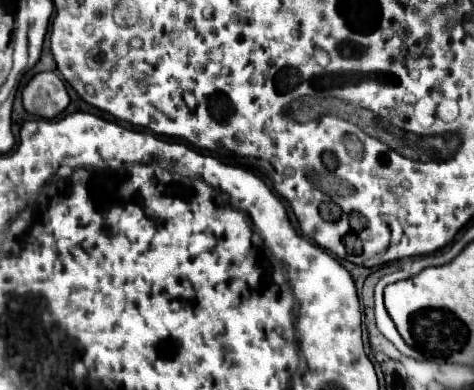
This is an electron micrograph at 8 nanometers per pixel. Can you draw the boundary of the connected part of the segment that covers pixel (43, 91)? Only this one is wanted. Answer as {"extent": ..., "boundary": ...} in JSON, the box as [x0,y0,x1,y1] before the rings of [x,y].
{"extent":[23,72,69,120],"boundary":[[[41,72],[23,88],[23,106],[29,114],[51,120],[69,106],[69,94],[53,72]]]}

